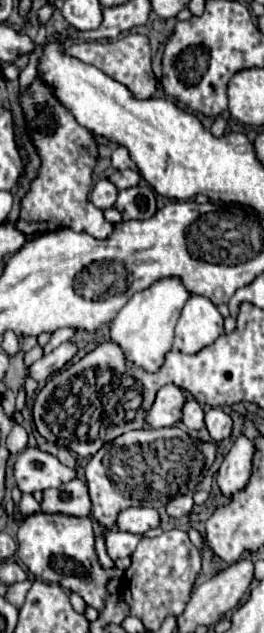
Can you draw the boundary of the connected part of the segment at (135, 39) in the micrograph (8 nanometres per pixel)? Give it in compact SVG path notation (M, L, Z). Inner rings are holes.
M128 34L116 42L78 42L66 48L66 52L86 64L92 64L112 76L114 80L126 84L136 98L152 98L156 94L156 76L152 72L150 42L146 36Z

